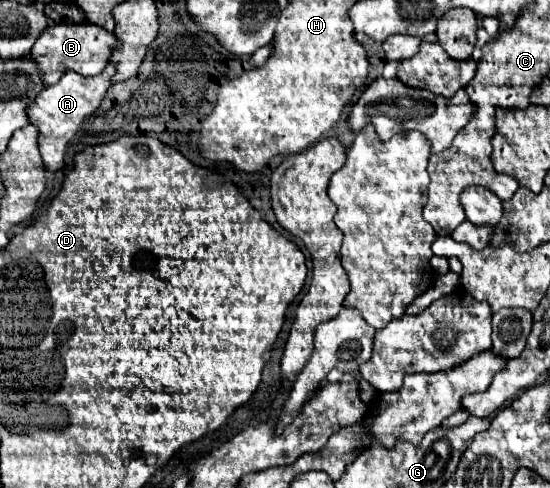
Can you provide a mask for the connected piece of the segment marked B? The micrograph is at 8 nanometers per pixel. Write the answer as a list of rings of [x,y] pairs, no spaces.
[[[83,22],[83,24],[53,24],[41,34],[41,38],[35,42],[29,58],[37,58],[37,64],[41,66],[41,76],[45,86],[59,82],[61,74],[67,70],[75,70],[83,76],[93,76],[99,74],[113,50],[119,46],[119,38],[115,32],[107,32],[101,26]]]

